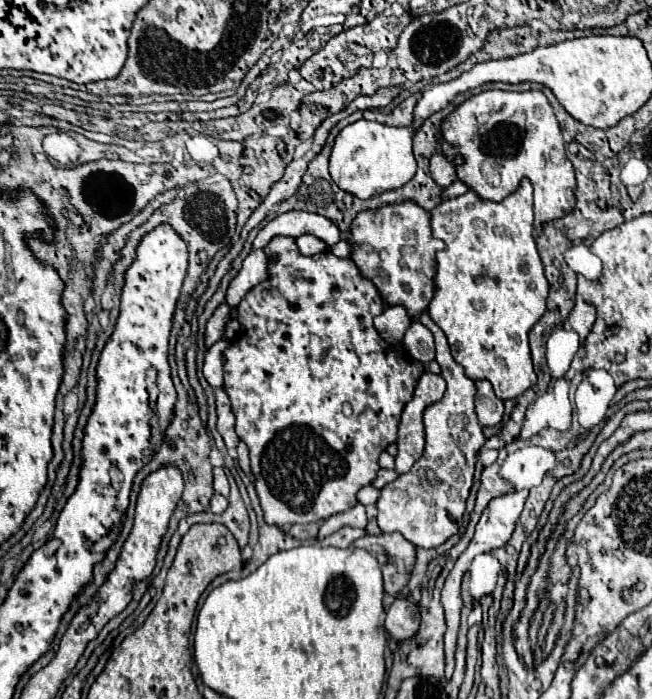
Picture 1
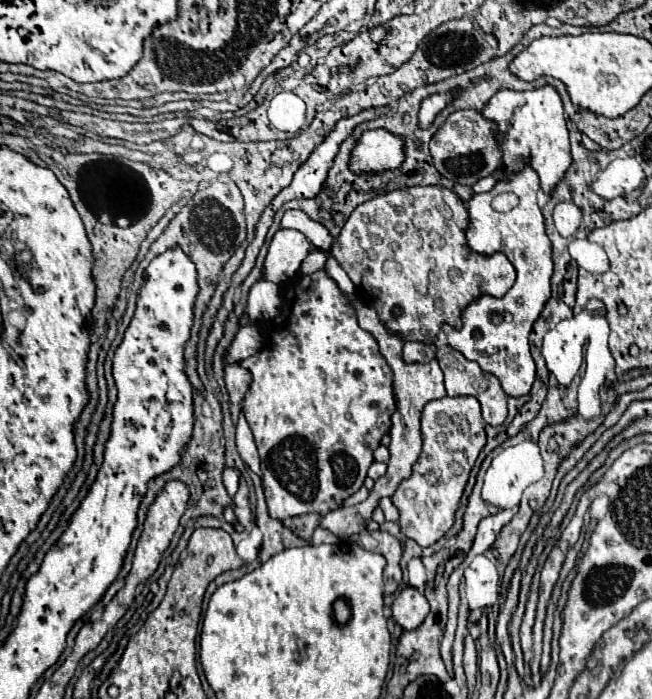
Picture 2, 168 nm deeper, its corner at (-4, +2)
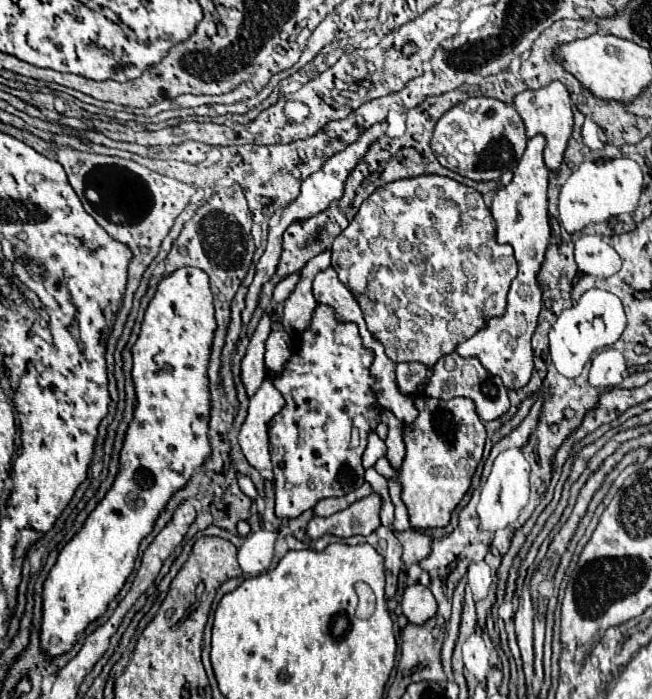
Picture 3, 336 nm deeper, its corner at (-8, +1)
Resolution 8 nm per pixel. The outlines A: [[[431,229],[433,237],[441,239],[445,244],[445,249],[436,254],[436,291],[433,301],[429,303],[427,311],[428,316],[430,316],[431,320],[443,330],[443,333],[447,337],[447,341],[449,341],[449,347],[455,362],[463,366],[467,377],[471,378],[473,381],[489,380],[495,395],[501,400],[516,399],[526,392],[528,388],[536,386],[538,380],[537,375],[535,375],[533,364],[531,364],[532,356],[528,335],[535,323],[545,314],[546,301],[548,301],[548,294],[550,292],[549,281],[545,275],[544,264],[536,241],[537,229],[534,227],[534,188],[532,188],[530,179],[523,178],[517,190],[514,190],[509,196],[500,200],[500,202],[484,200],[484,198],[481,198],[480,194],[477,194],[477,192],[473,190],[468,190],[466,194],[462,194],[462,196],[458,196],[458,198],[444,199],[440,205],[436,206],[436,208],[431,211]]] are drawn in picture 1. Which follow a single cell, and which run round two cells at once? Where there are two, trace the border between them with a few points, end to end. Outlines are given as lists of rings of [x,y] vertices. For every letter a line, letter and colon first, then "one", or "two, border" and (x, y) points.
A: one

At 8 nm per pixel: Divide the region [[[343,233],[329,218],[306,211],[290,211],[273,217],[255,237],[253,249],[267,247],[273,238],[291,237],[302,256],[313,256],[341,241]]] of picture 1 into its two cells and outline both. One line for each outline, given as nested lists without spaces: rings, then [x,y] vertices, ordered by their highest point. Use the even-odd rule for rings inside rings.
[[[290,211],[277,215],[277,218],[273,217],[257,234],[254,242],[252,242],[252,247],[253,249],[267,247],[272,239],[276,237],[296,239],[304,234],[311,234],[313,237],[317,237],[318,241],[325,242],[328,249],[340,242],[344,236],[329,218],[306,211]]]
[[[304,234],[298,236],[294,242],[295,249],[302,256],[313,256],[314,254],[319,254],[320,252],[325,252],[328,249],[325,242],[318,241],[317,237],[313,237],[311,234]]]

